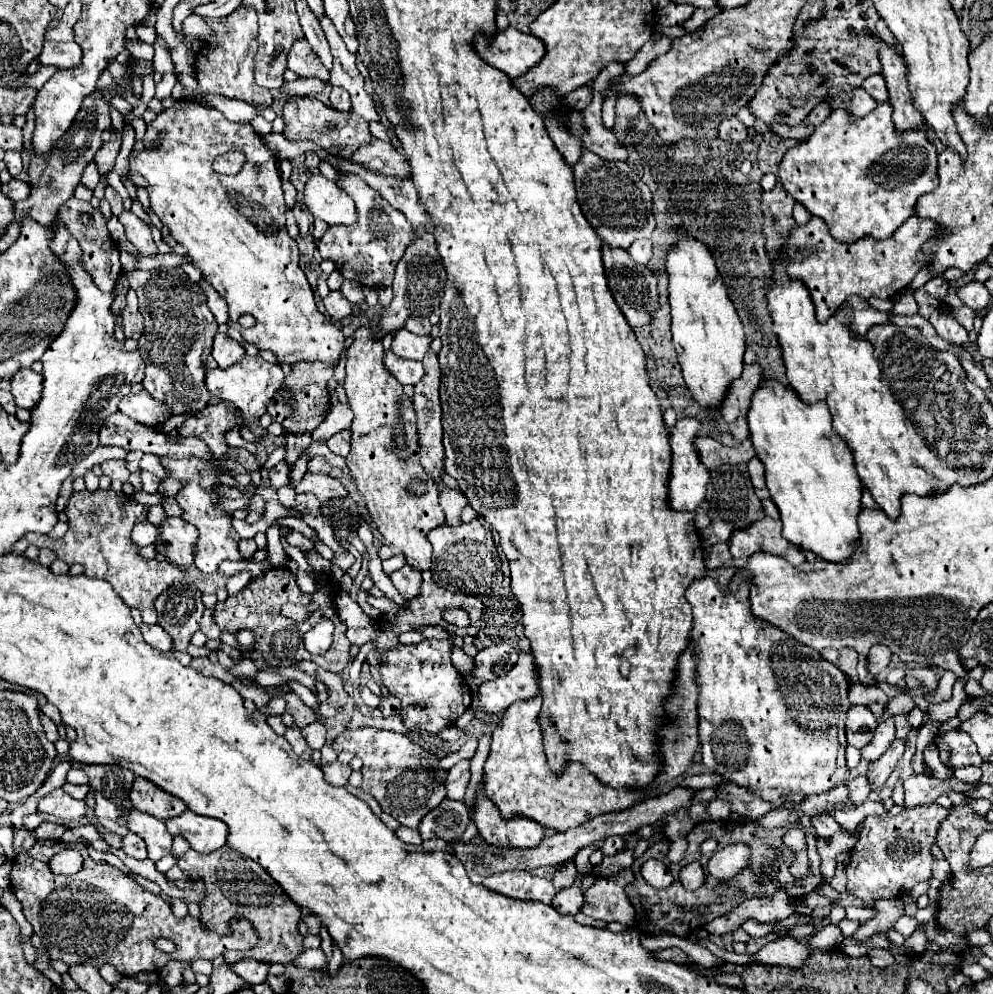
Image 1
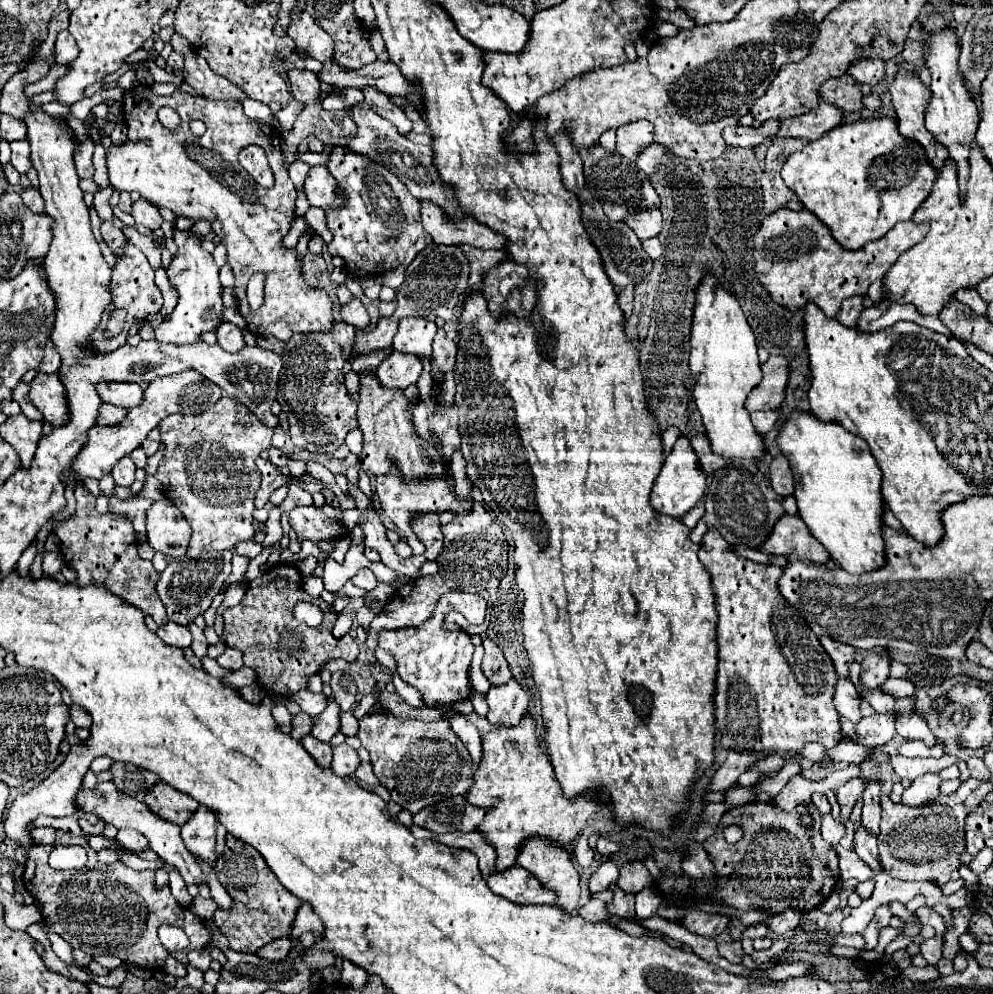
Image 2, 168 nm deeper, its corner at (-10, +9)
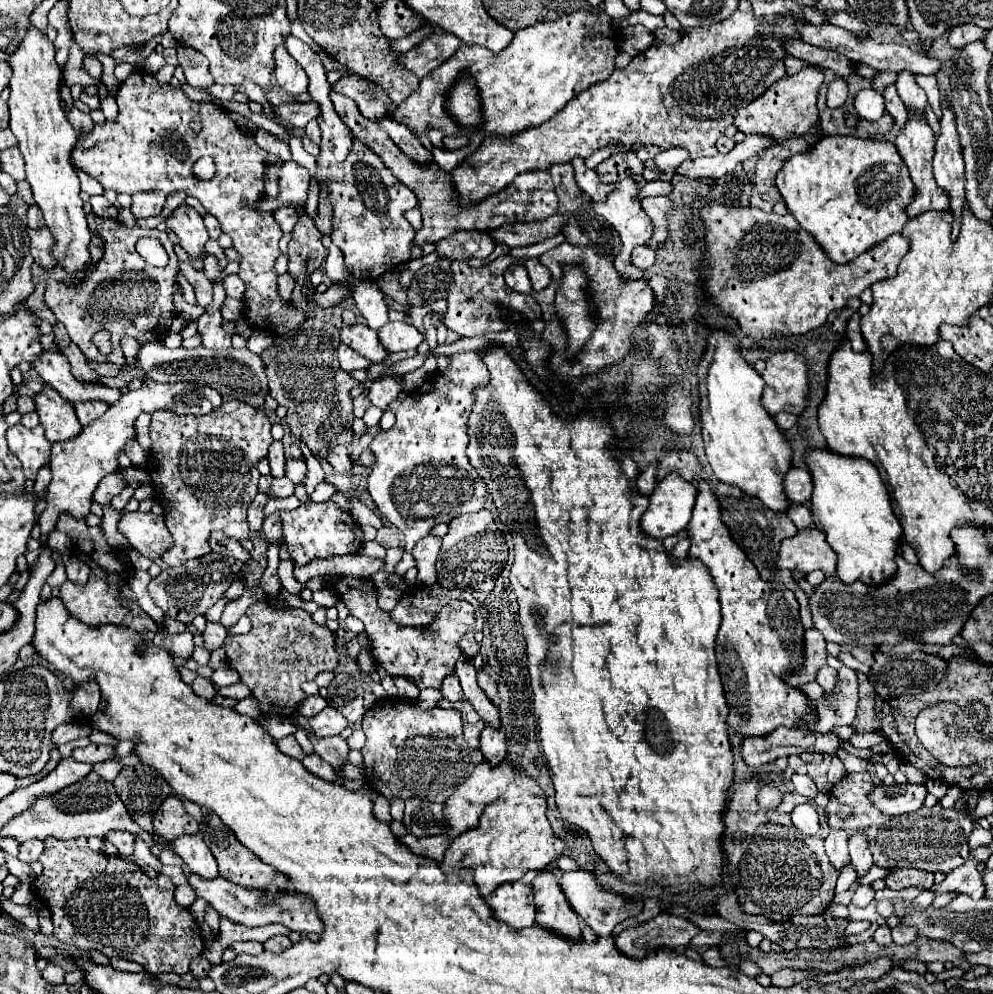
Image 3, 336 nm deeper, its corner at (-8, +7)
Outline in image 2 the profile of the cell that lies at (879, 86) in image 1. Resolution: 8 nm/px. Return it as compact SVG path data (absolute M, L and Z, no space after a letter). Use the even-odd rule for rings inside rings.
M864 58L864 60L858 60L856 64L852 64L848 74L854 76L858 82L876 86L886 76L886 64L882 60L878 60L878 58Z

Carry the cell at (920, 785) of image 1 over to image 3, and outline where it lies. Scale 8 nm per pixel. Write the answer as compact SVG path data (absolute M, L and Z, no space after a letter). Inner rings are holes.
M892 784L874 786L870 792L870 802L888 816L898 816L906 812L916 812L926 798L926 788L920 784Z

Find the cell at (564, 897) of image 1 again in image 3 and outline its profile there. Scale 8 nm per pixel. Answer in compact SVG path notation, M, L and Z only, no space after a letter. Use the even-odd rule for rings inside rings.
M658 914L638 928L622 930L614 938L614 944L624 956L644 958L648 952L658 948L686 946L698 932L700 928L696 928L682 916Z

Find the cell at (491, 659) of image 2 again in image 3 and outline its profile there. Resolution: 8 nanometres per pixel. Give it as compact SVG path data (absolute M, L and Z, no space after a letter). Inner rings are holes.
M480 670L480 672L478 672L478 684L480 684L480 688L484 690L484 694L490 698L490 702L492 702L494 706L498 706L498 704L500 704L500 700L498 700L496 682L488 676L488 672L486 672L486 670Z

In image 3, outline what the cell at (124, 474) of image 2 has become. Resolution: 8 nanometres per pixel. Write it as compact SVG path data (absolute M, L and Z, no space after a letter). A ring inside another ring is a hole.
M112 472L110 476L106 476L106 480L102 480L102 484L98 484L92 500L98 502L100 506L108 506L110 500L112 500L118 492L122 492L122 490L124 490L124 482L122 482L120 474L118 474L118 472Z

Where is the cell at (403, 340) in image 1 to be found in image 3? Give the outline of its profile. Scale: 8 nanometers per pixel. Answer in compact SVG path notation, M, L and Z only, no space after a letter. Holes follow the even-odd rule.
M388 322L378 330L378 340L388 352L414 350L422 342L422 334L404 322Z

